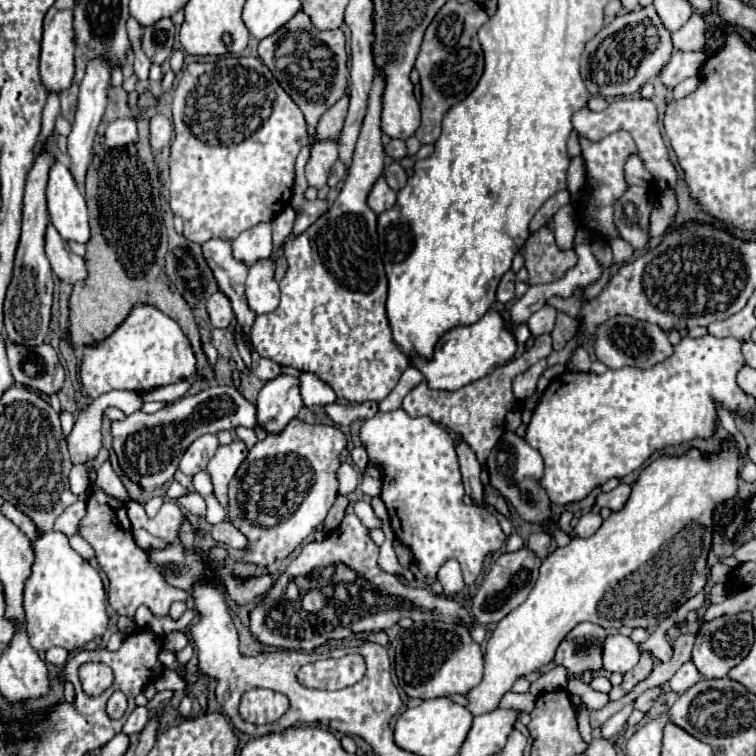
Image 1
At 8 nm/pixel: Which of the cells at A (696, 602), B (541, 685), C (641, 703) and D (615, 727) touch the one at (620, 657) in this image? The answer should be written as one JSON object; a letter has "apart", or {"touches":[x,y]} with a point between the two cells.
{"A":"apart","B":"apart","C":"apart","D":"apart"}

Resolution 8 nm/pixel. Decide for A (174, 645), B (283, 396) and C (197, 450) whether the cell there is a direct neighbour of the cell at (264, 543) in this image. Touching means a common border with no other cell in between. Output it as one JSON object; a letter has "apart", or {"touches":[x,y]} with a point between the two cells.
{"A":"apart","B":{"touches":[283,431]},"C":"apart"}

